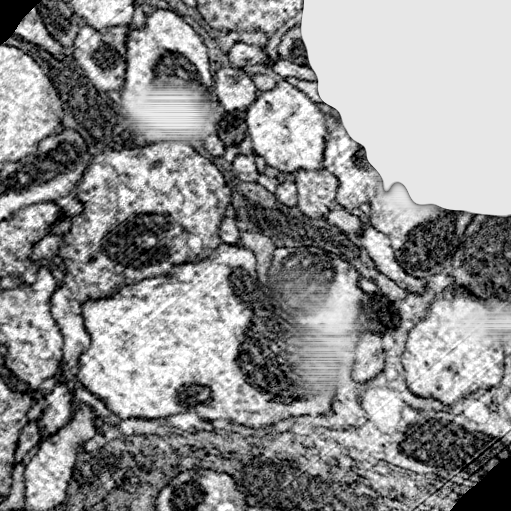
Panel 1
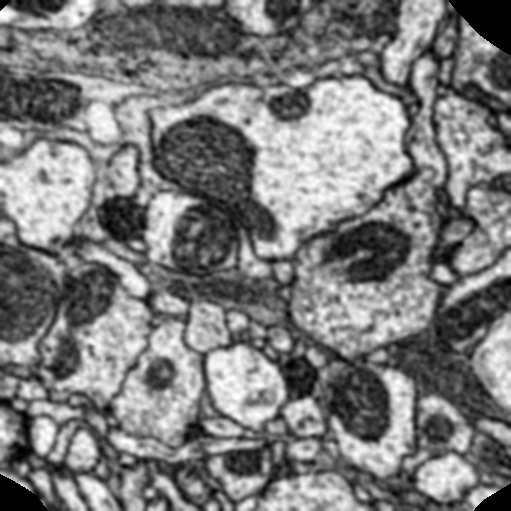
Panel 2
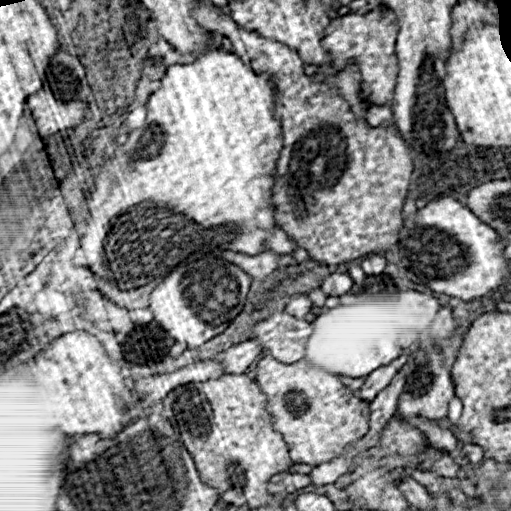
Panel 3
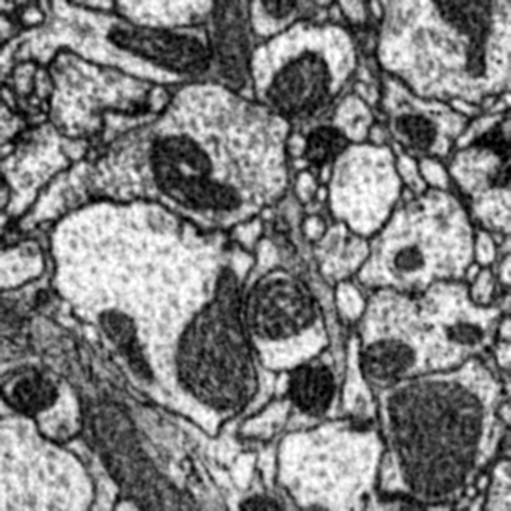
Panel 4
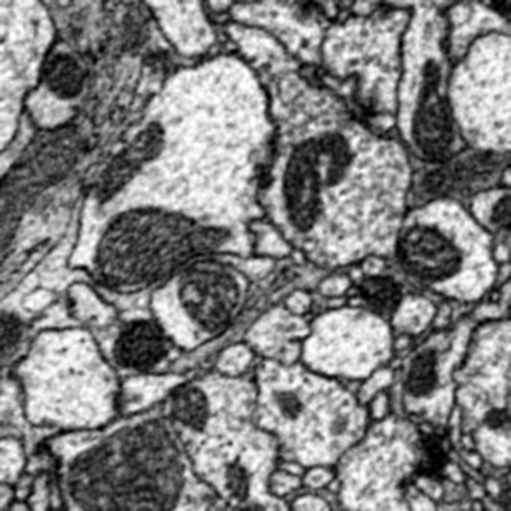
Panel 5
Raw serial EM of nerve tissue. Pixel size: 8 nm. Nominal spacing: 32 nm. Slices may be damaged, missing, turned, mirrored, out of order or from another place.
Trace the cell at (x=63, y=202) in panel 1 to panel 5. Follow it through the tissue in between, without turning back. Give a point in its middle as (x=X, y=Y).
(x=384, y=122)

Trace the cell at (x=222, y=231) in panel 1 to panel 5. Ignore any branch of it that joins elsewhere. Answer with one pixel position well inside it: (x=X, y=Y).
(x=268, y=242)

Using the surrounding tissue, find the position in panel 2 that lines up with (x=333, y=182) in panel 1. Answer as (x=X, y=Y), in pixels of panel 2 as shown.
(x=192, y=341)

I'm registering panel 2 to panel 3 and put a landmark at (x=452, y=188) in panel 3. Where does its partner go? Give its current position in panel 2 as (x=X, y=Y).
(x=424, y=377)

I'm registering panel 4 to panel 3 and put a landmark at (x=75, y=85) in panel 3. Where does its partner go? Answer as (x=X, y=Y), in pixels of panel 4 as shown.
(x=42, y=382)

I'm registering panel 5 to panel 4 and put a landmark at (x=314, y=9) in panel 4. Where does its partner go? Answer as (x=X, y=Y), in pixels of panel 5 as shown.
(x=509, y=248)

